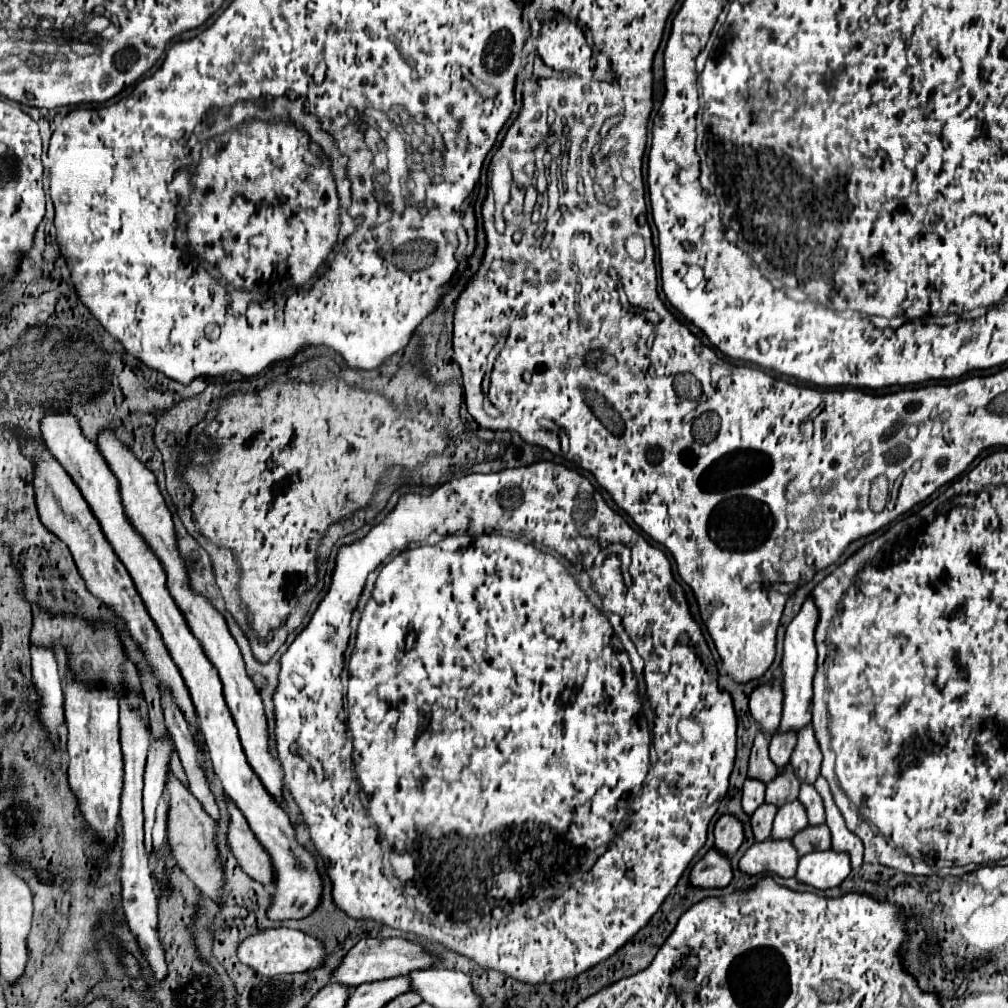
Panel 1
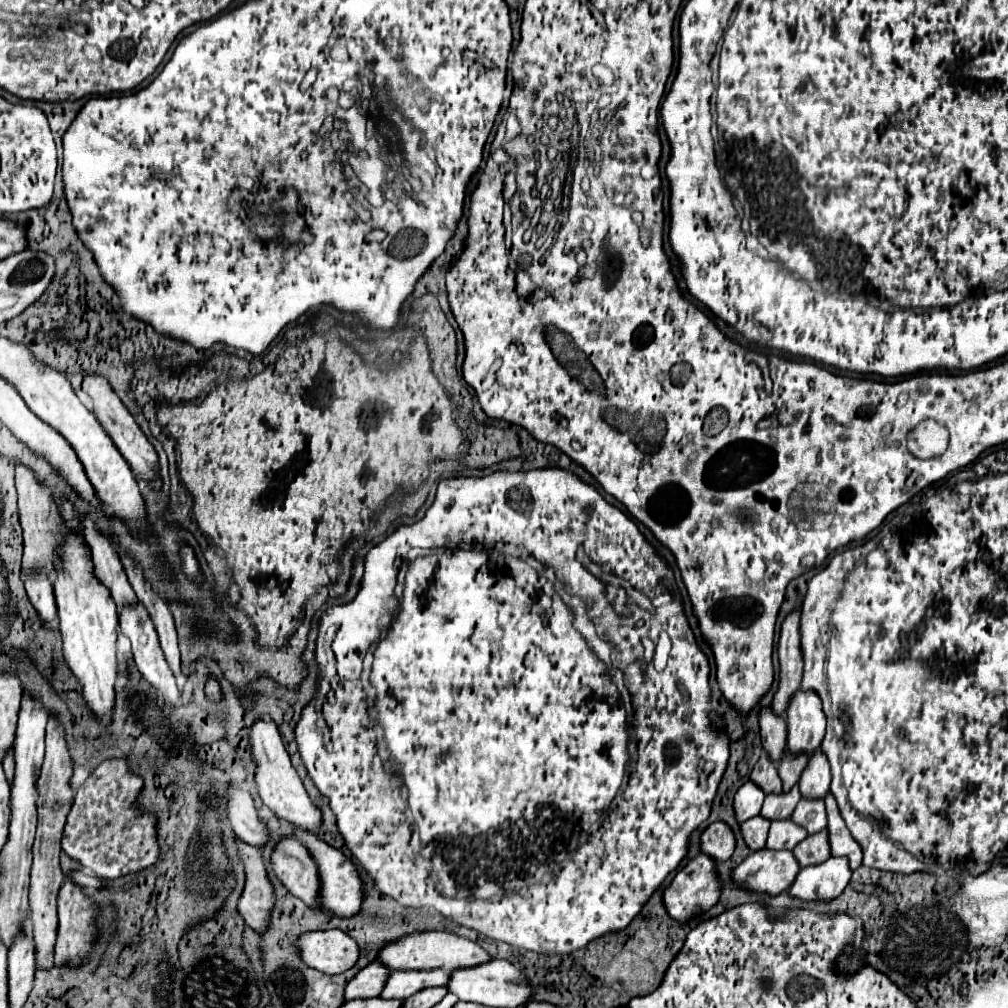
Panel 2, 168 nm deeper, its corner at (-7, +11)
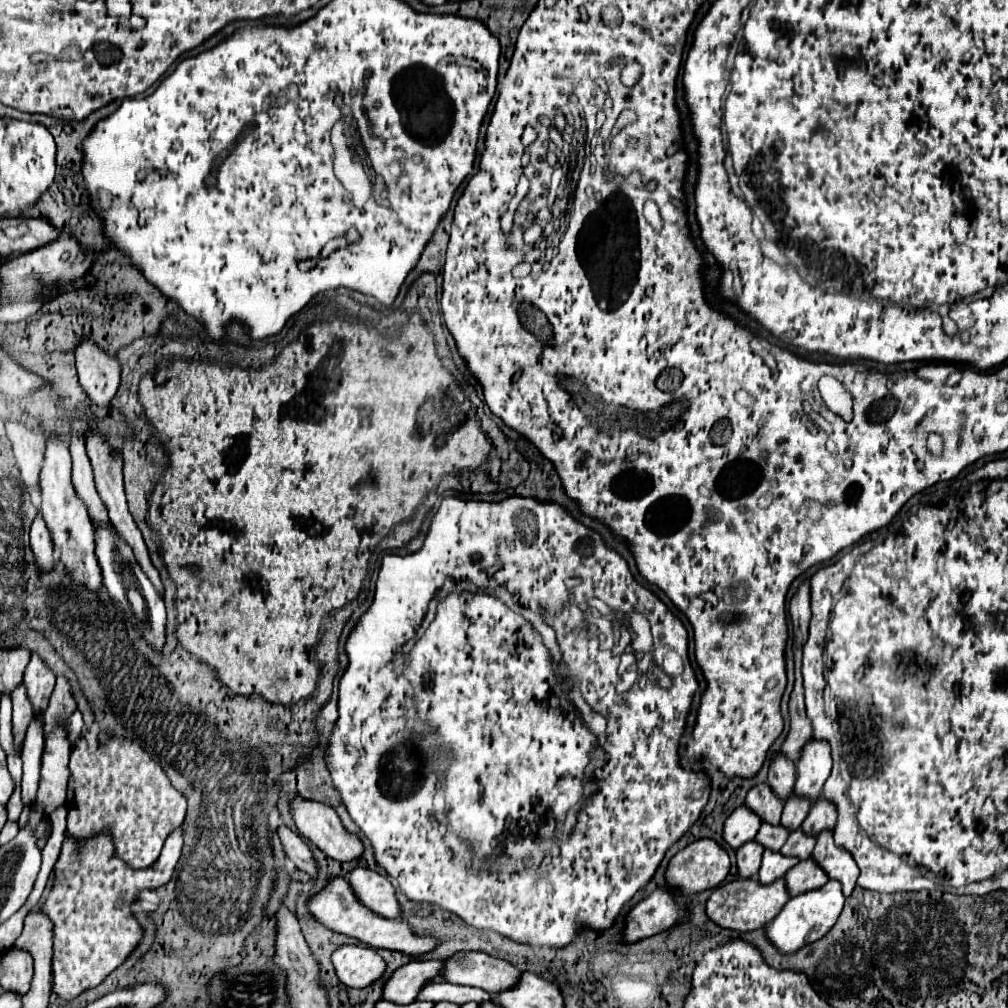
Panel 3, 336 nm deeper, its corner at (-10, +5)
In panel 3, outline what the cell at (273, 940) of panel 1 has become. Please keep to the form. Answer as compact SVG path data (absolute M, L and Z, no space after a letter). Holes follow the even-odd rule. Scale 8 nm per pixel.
M339 945L331 963L341 983L347 987L367 987L385 971L385 961L369 947Z

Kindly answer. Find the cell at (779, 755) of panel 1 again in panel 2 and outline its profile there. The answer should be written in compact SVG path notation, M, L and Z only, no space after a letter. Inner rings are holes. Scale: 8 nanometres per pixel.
M788 753L784 757L784 763L778 763L778 775L784 783L784 789L782 789L784 793L788 793L800 781L800 775L806 769L806 763L808 759L788 759Z

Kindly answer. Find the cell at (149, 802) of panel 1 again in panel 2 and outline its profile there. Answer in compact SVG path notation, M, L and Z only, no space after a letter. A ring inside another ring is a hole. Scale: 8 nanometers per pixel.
M140 601L136 605L124 605L120 609L118 619L120 619L120 631L122 631L122 635L126 635L130 639L130 643L132 643L132 655L134 655L134 663L136 663L138 671L144 675L144 679L148 683L152 683L164 695L164 701L168 705L178 703L180 691L178 691L178 685L176 685L176 677L174 677L172 669L166 663L166 657L164 657L164 653L160 649L160 641L158 641L158 633L156 633L154 621L150 619L146 607Z

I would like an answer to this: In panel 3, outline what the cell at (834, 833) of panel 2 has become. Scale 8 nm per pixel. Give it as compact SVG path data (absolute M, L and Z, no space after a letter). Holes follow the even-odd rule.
M819 833L817 845L813 849L813 857L831 879L841 881L843 893L845 893L845 897L849 897L857 883L859 867L855 865L855 859L851 859L851 853L847 853L845 849L839 849L839 845L835 845L833 833Z

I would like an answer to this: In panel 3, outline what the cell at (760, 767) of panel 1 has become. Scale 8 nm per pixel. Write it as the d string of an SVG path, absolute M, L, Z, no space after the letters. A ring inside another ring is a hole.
M759 783L747 793L745 805L751 811L755 811L761 817L761 821L767 821L771 825L777 825L781 819L783 801L779 801L779 797L775 797L775 791L771 791L767 783Z

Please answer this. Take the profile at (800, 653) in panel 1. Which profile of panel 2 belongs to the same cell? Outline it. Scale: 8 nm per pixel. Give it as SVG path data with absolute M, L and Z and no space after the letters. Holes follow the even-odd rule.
M812 691L794 693L788 715L788 753L796 755L814 755L820 747L826 731L826 715L822 711L822 701Z

